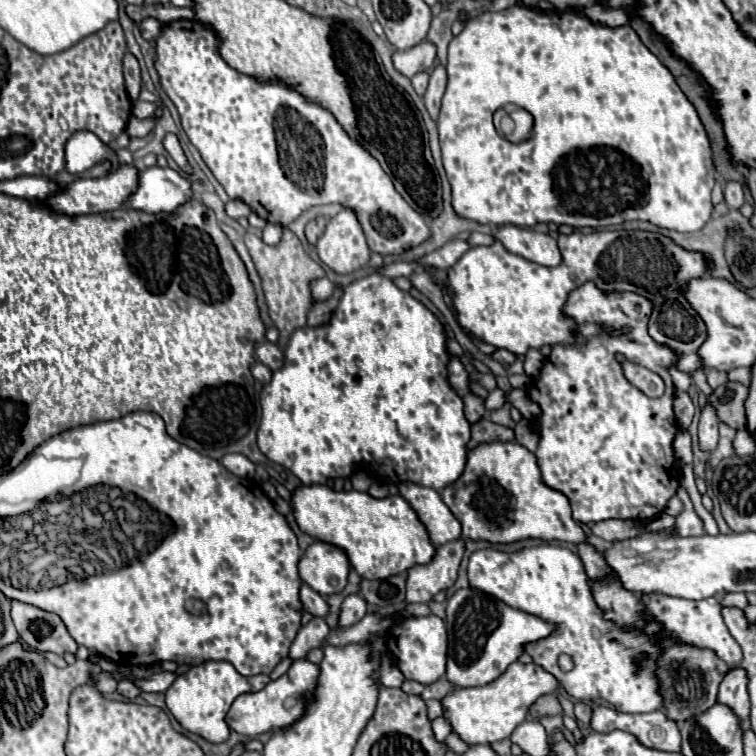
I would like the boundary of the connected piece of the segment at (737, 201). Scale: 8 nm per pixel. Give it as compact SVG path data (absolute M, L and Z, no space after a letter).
M728 181L724 187L724 201L730 209L740 209L744 203L744 191L738 181Z

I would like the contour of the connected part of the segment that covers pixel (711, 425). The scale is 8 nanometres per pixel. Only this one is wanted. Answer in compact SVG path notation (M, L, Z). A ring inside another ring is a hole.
M706 403L702 409L698 437L700 437L702 451L712 451L718 443L718 415L716 415L714 405L710 405L710 403Z

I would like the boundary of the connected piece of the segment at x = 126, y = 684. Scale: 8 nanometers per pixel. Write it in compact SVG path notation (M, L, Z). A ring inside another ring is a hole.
M120 681L118 683L118 693L122 697L126 697L126 699L136 699L140 695L140 689L134 683L130 683L130 681Z

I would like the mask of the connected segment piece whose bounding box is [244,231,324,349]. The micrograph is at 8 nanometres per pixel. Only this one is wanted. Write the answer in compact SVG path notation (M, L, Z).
M286 231L284 239L276 247L268 247L262 243L258 235L246 233L246 247L250 251L250 257L258 269L258 275L262 279L262 289L264 289L264 301L268 305L268 315L274 321L274 325L280 331L278 347L284 349L290 335L306 325L306 315L308 309L312 307L312 297L310 297L310 281L316 277L324 277L324 269L310 259L310 255L302 249L300 241Z

